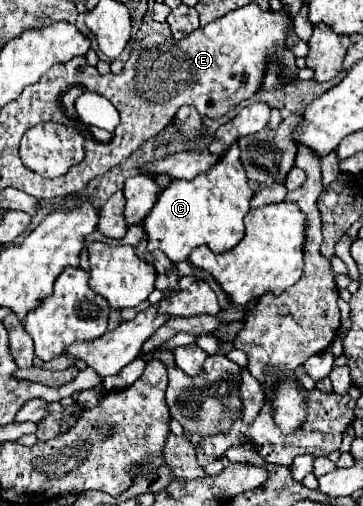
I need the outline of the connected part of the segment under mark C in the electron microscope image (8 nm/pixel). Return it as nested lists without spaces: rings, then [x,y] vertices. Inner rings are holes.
[[[233,143],[211,171],[197,175],[191,181],[171,181],[171,185],[159,195],[145,219],[149,239],[147,249],[161,249],[173,263],[187,261],[187,255],[199,245],[207,245],[213,253],[229,251],[243,239],[243,217],[249,211],[251,197],[253,191],[239,161],[239,147]]]

